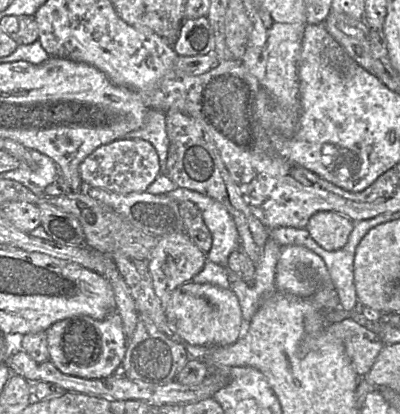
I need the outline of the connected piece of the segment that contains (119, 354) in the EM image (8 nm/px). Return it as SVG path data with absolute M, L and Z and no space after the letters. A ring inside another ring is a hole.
M116 310L102 320L76 316L55 322L47 329L46 334L49 361L61 372L83 379L110 377L122 364L128 340L122 318Z

